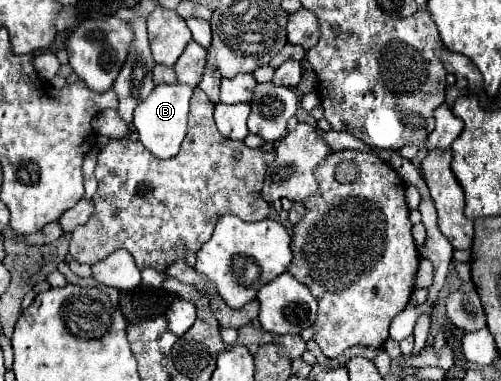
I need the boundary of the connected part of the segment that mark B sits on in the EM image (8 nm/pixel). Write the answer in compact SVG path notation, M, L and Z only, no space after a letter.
M160 84L156 86L150 96L138 104L134 110L134 128L140 134L140 142L144 148L154 154L156 158L172 158L186 136L186 124L188 124L188 102L192 96L192 86L188 84Z

